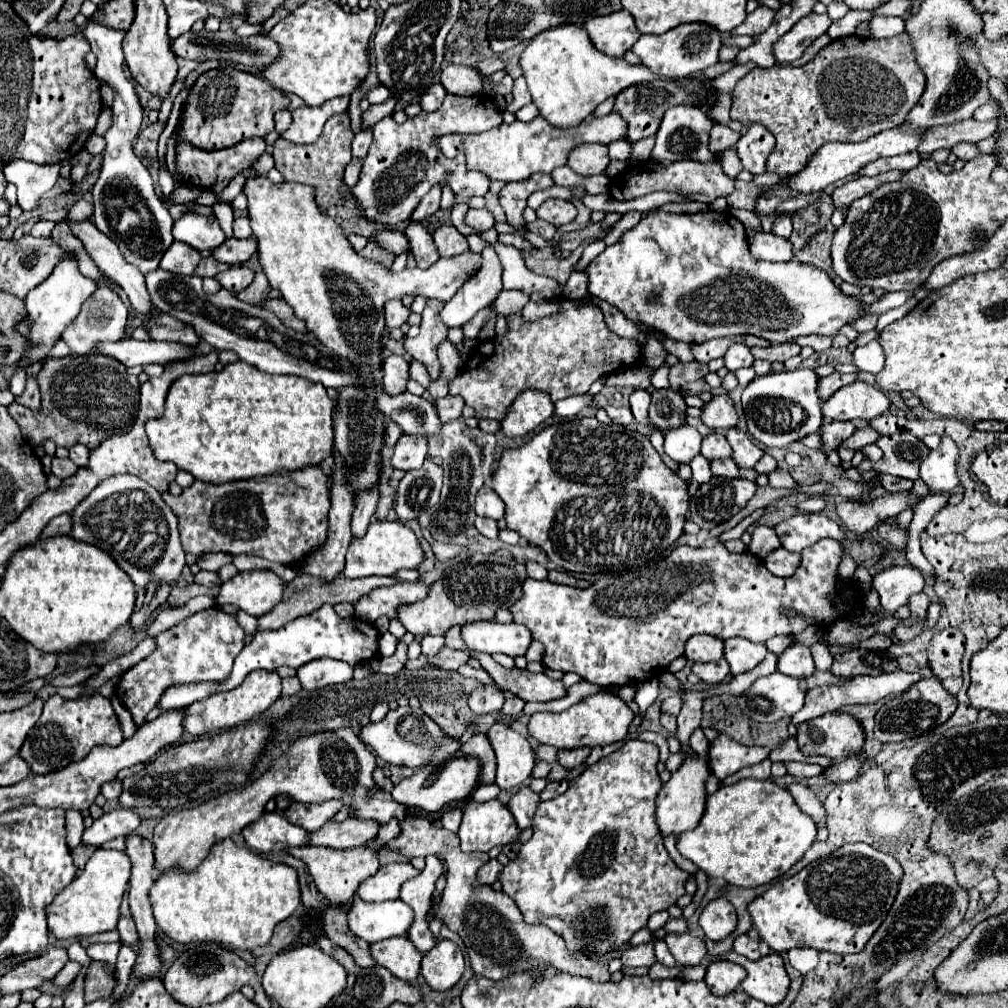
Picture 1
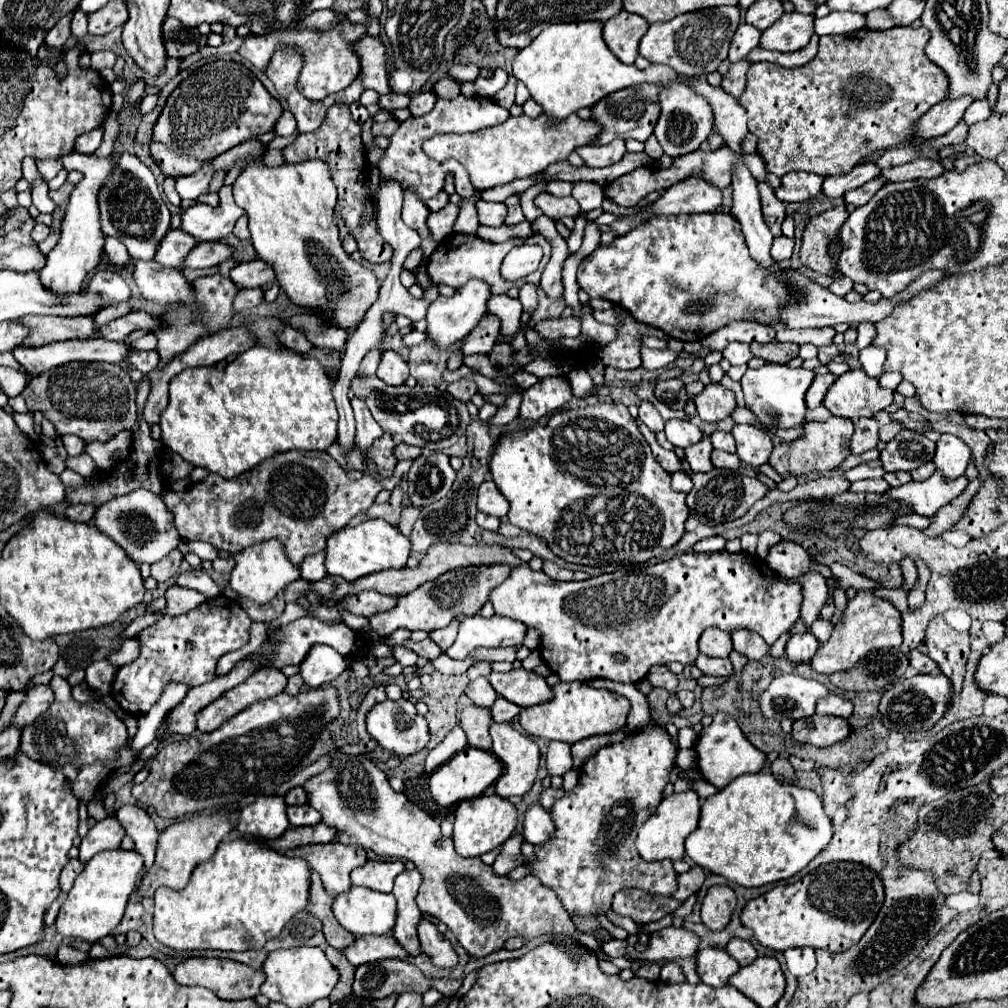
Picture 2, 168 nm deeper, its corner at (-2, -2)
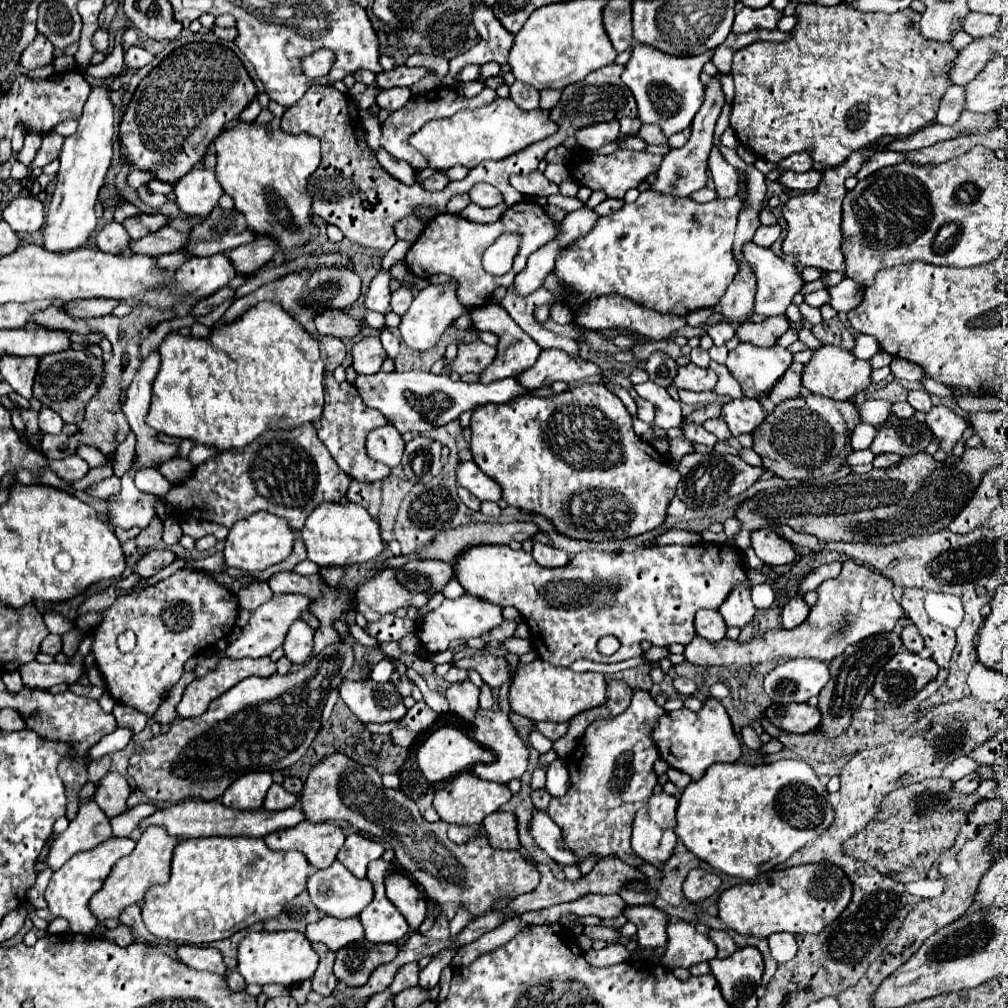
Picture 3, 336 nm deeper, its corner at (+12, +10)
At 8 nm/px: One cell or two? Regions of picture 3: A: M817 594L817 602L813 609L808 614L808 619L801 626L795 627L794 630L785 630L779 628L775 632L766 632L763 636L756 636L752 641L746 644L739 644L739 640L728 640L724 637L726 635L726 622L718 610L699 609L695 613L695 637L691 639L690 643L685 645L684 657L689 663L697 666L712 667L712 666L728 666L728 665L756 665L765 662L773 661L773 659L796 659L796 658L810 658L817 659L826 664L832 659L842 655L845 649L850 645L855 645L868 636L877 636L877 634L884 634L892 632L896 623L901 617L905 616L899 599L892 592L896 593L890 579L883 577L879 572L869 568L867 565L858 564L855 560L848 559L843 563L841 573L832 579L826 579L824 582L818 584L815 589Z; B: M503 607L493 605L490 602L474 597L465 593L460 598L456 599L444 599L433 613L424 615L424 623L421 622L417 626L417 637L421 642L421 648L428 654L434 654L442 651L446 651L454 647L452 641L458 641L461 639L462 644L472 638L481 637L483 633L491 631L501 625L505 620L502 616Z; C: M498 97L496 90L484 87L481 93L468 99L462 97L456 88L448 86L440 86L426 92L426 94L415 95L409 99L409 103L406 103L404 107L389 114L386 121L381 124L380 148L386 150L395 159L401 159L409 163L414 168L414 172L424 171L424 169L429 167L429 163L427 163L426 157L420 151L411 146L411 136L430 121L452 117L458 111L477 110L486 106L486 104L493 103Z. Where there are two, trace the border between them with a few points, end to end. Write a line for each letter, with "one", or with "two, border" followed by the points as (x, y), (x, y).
A: two, border (695, 636), (701, 636), (711, 642), (724, 638)
B: one
C: one

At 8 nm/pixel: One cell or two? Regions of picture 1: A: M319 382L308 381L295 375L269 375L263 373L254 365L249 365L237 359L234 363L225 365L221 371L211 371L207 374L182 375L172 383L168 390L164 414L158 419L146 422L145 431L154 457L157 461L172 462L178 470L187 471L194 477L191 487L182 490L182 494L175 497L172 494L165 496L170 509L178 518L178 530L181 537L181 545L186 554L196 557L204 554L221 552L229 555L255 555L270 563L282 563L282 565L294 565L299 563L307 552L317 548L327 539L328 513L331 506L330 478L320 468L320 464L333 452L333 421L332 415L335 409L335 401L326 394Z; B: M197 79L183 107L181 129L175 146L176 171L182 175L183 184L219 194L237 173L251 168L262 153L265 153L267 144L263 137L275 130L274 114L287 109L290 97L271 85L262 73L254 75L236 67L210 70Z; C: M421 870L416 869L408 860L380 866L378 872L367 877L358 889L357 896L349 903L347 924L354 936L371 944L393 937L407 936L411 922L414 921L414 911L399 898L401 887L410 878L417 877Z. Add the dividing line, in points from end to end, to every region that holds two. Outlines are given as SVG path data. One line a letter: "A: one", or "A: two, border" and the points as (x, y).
A: two, border (318, 466), (309, 465), (293, 471), (281, 470), (274, 474), (221, 484), (195, 480)
B: two, border (262, 138), (252, 136), (230, 146), (211, 150), (200, 148), (182, 139), (178, 140)
C: two, border (357, 896), (371, 903), (398, 898)

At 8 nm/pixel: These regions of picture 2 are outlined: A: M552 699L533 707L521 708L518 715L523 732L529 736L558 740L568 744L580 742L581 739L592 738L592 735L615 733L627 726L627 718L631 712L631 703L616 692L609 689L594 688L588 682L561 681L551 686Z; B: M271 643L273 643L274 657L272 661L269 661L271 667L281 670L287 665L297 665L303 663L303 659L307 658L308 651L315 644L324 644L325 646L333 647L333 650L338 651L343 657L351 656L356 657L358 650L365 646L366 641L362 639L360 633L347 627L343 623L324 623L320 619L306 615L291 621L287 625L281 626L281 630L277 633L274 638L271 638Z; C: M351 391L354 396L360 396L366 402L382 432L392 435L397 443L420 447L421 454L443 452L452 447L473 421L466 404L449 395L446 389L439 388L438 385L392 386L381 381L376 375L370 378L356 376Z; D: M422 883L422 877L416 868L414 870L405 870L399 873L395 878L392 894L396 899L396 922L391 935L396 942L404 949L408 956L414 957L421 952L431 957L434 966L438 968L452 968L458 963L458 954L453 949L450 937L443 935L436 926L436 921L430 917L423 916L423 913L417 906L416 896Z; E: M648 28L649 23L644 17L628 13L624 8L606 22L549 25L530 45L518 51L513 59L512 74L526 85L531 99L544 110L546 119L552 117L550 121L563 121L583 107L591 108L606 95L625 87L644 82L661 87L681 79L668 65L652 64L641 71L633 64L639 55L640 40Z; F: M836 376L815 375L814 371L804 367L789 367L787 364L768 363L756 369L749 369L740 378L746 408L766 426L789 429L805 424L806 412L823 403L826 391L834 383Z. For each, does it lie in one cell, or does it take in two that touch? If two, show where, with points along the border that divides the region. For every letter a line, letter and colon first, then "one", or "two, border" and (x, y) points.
A: one
B: one
C: one
D: two, border (423, 916), (416, 928), (421, 951)
E: two, border (603, 22), (602, 34), (604, 43), (622, 62), (632, 64)
F: two, border (815, 375), (804, 395), (807, 409)

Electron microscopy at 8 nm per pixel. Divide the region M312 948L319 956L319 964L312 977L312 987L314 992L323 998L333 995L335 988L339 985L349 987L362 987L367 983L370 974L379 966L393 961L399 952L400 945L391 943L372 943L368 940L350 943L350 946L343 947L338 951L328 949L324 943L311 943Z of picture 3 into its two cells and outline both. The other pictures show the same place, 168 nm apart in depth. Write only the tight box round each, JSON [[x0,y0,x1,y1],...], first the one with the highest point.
[[334,940,399,987],[311,942,340,998]]

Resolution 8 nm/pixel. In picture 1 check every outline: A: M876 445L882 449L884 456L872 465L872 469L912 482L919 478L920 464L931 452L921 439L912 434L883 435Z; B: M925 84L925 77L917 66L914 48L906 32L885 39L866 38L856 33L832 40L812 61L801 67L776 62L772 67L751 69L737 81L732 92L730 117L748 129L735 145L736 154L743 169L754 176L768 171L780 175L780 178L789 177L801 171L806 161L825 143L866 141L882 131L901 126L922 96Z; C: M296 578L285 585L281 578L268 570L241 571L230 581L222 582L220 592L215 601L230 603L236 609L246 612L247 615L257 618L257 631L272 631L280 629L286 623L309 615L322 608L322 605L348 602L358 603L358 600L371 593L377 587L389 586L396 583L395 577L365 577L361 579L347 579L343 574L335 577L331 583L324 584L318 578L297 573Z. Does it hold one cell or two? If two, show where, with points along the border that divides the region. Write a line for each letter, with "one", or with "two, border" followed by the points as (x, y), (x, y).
A: one
B: two, border (747, 126), (752, 122), (758, 122), (775, 140), (773, 149), (765, 160), (767, 170)
C: two, border (285, 585), (281, 592), (281, 598), (270, 610), (257, 618)

